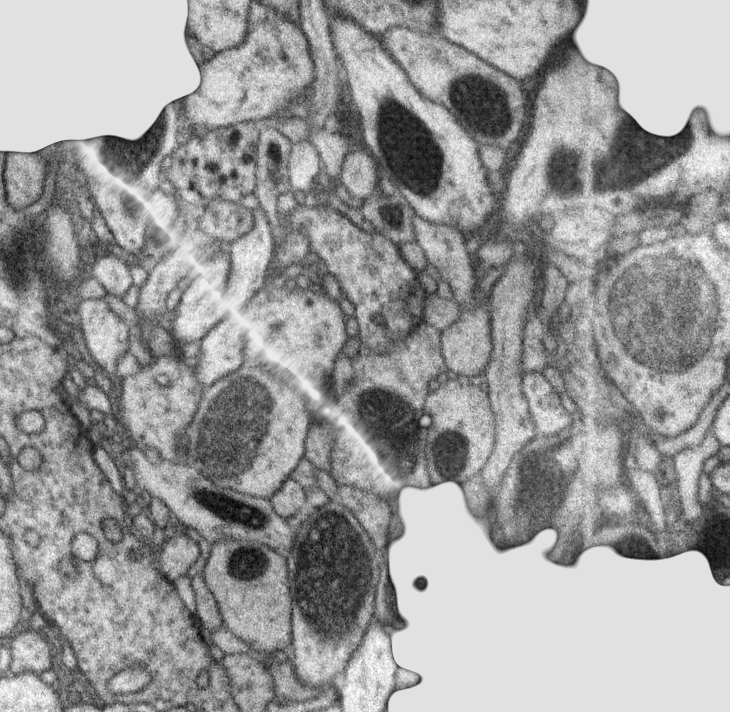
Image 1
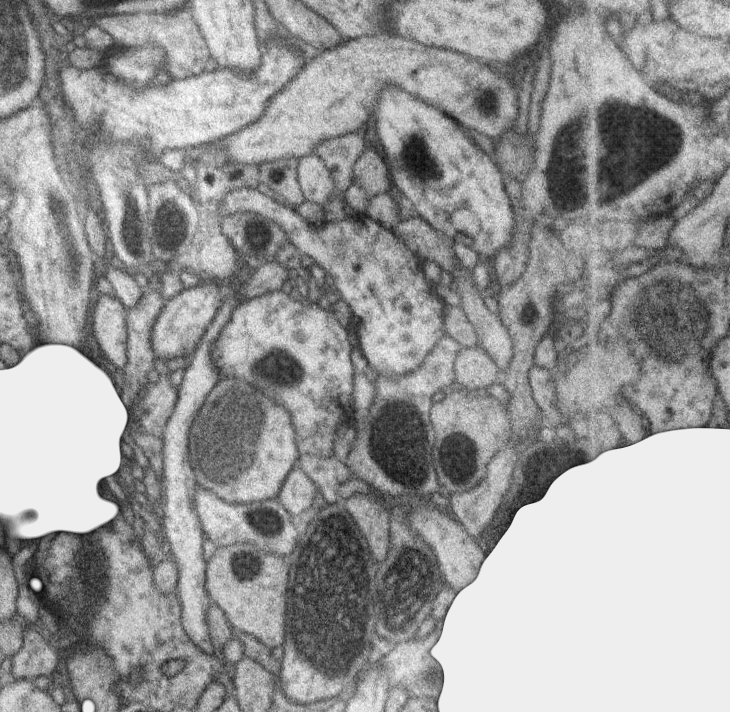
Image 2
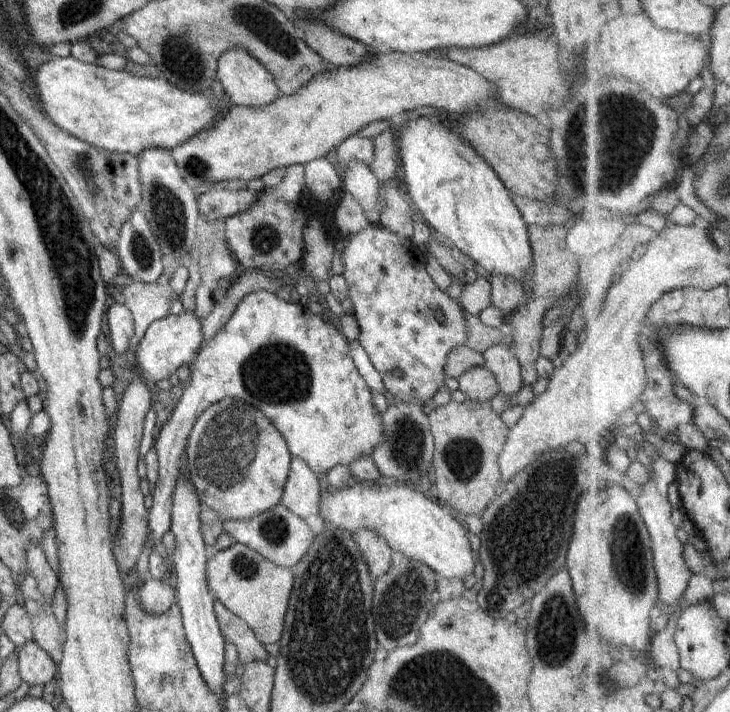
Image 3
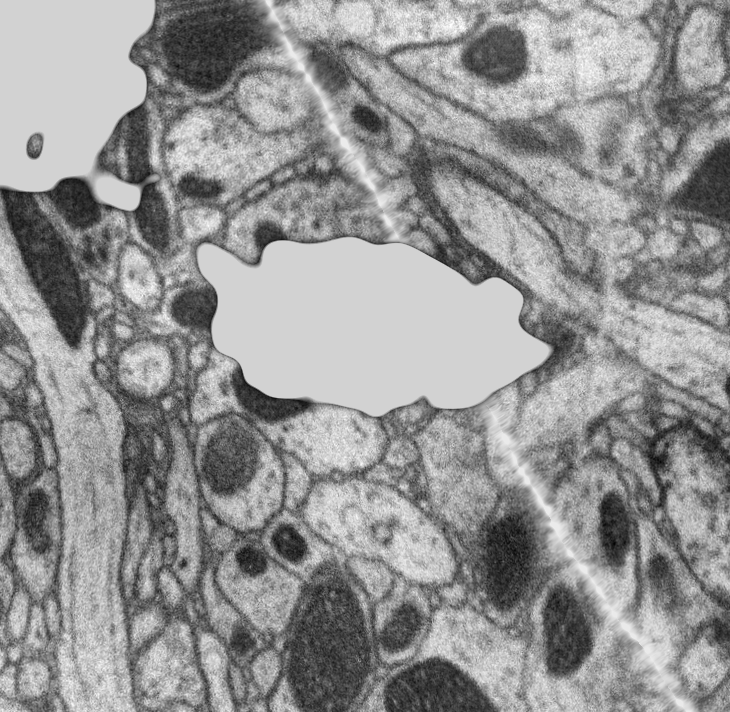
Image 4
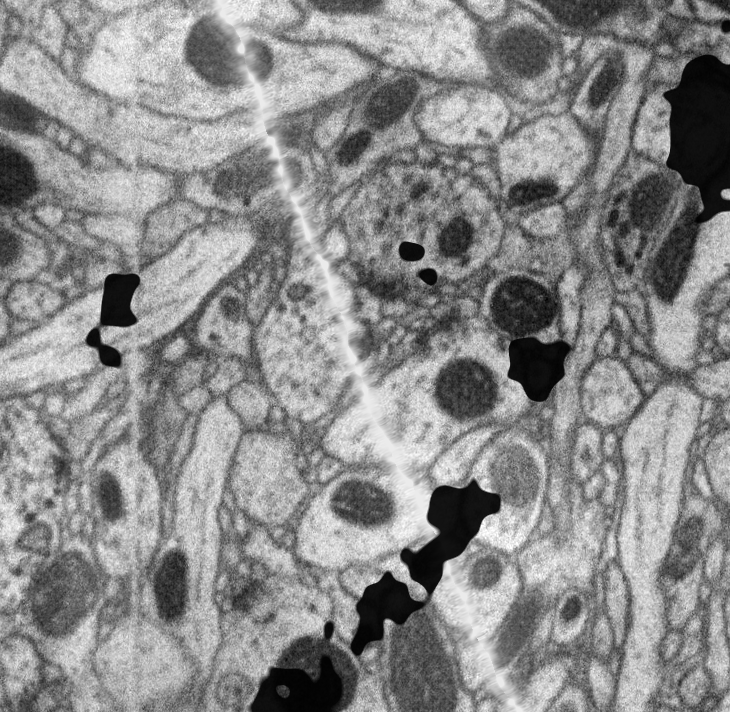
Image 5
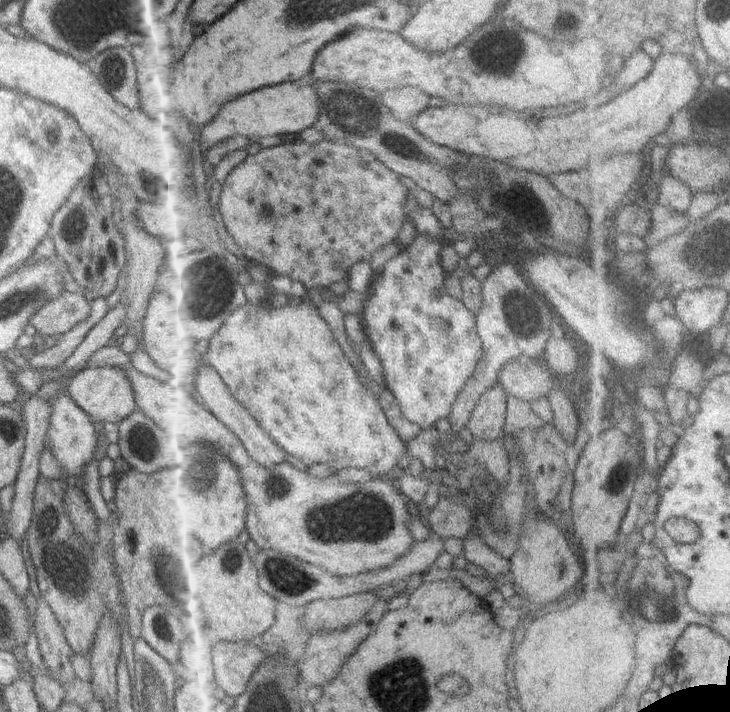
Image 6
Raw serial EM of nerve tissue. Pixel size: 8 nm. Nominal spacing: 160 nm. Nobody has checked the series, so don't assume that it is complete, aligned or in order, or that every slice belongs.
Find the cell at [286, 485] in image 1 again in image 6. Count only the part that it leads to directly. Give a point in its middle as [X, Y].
[210, 386]

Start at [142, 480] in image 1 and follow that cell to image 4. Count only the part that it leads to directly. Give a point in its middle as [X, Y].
[298, 550]

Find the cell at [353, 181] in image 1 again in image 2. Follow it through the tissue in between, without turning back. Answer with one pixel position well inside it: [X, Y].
[371, 171]

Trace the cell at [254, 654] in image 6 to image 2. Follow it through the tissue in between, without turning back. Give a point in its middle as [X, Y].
[255, 688]

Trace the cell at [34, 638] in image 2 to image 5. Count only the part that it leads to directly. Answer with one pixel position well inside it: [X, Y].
[694, 688]

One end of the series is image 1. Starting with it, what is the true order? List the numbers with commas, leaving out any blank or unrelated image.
1, 2, 3, 4, 5, 6

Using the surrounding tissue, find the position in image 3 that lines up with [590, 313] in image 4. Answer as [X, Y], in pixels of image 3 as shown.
[578, 314]

